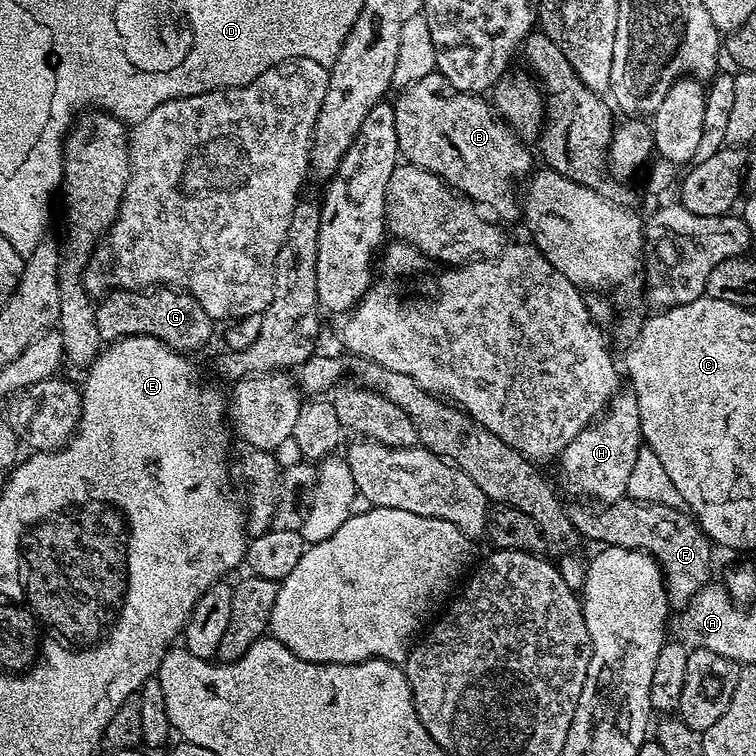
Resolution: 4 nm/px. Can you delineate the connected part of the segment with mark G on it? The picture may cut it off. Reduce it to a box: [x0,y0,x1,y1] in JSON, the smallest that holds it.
[96,286,214,354]

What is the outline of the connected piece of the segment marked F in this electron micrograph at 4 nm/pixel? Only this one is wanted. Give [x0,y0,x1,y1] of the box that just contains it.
[570,498,714,610]

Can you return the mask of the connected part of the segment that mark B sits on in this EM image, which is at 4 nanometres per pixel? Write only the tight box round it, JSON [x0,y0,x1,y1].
[391,71,533,221]

